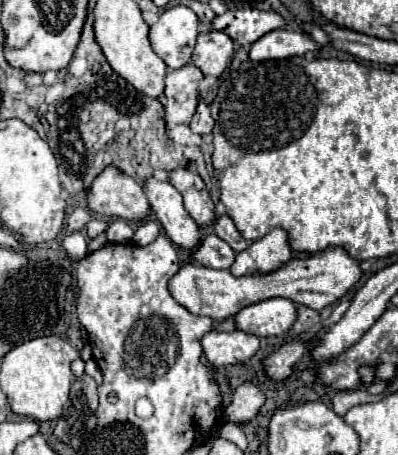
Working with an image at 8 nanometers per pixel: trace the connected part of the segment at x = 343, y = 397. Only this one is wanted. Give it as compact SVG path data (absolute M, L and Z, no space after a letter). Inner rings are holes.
M349 390L349 392L337 392L333 398L333 410L341 416L345 416L345 412L357 404L365 404L365 402L376 402L382 399L377 395L372 395L367 390Z

